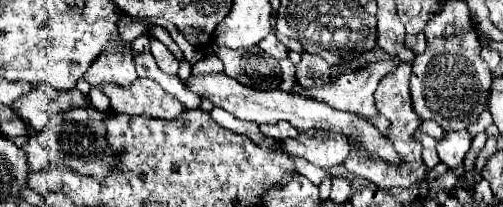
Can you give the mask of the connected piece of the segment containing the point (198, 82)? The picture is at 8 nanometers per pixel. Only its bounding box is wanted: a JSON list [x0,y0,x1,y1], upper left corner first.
[182,73,402,165]

